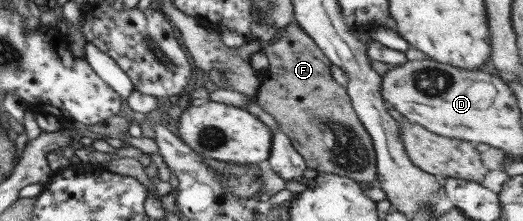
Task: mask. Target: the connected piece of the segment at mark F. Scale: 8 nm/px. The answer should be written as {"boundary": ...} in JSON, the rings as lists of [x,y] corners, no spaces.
{"boundary":[[[292,22],[285,27],[285,33],[263,50],[266,75],[258,87],[256,102],[274,116],[280,129],[290,138],[290,143],[302,154],[320,167],[324,174],[338,174],[358,182],[373,182],[377,179],[376,154],[370,134],[358,119],[351,105],[346,86],[334,81],[332,63],[325,57],[315,41],[298,25]]]}

